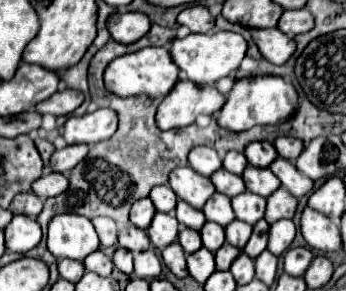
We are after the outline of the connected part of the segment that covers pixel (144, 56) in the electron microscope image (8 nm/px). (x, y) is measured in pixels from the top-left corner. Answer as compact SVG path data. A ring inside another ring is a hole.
M142 48L134 54L126 54L122 58L112 60L104 72L104 86L110 94L120 96L120 98L144 94L148 98L162 100L170 92L170 88L176 84L178 72L180 70L176 64L172 64L166 48Z

